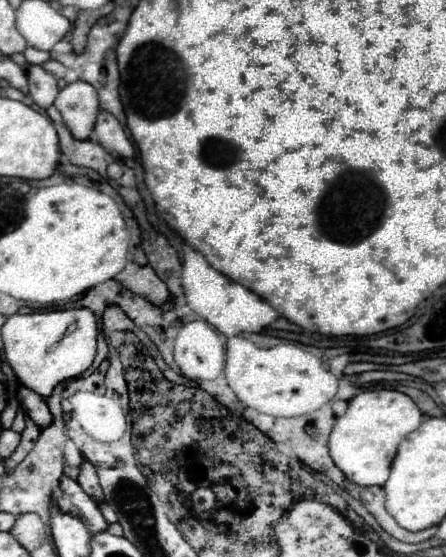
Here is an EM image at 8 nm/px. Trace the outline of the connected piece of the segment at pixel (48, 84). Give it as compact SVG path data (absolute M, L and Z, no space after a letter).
M26 64L26 76L30 82L30 96L32 100L40 106L40 108L48 108L52 106L56 94L58 94L58 86L56 80L42 68L42 66L32 66Z

